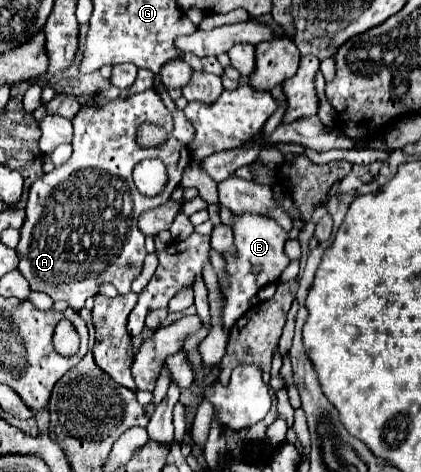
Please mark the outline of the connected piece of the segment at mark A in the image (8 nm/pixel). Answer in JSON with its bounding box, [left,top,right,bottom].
[17,89,189,311]

